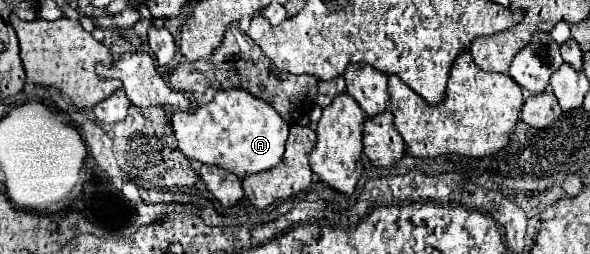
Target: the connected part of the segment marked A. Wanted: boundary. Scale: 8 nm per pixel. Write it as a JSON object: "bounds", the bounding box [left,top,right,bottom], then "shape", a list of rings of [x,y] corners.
{"bounds":[171,88,287,178],"shape":[[[239,88],[217,90],[213,100],[195,112],[173,112],[171,124],[177,126],[179,148],[189,160],[221,166],[239,178],[277,166],[285,152],[287,122],[269,102]]]}

